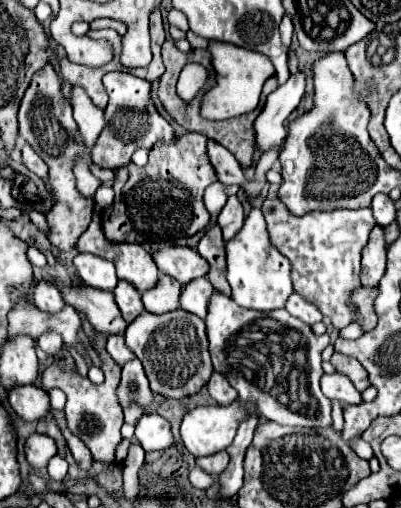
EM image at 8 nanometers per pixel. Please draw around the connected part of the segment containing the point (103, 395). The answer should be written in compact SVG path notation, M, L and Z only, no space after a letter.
M101 350L99 352L103 364L101 370L105 372L105 382L103 384L93 384L89 378L75 374L67 374L63 370L59 370L57 364L51 364L45 372L43 372L43 388L51 390L51 388L59 388L67 394L67 404L65 404L65 416L67 416L67 428L79 436L85 446L91 450L93 460L97 462L107 462L113 464L115 458L115 448L121 442L121 424L123 424L123 410L121 404L117 400L117 386L121 380L121 366L115 364L115 360L111 360L111 356Z

